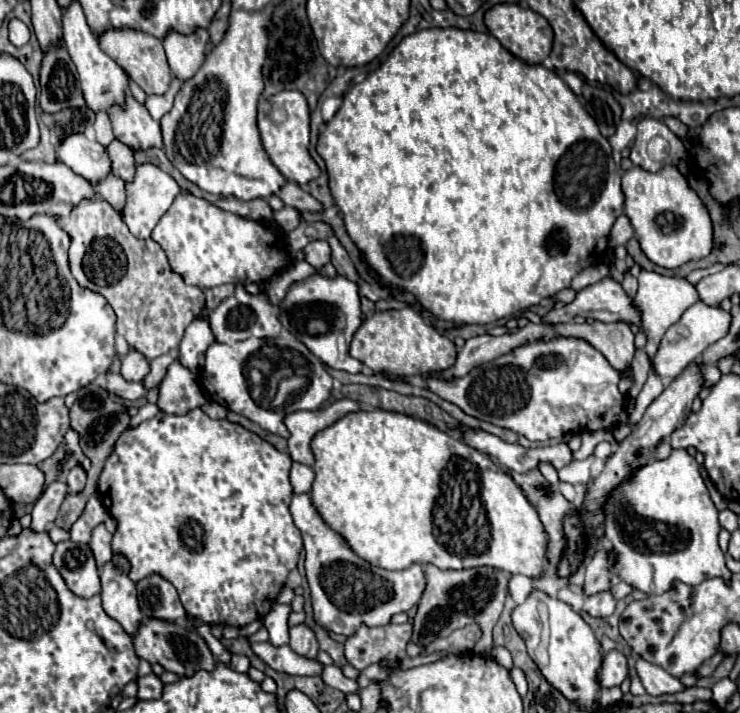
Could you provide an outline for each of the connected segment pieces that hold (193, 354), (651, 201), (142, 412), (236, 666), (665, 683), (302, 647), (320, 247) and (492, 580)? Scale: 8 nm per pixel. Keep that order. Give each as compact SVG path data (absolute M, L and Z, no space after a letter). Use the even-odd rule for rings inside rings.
M198 317L194 319L180 341L180 363L190 369L192 373L200 375L202 365L204 365L204 353L206 349L214 343L214 335L210 331L208 317Z
M664 165L656 173L632 167L622 175L622 191L626 195L624 209L638 235L640 249L652 263L676 269L688 261L702 259L712 251L714 237L710 215L676 165Z
M146 403L146 405L144 405L144 407L140 407L140 409L138 409L138 413L130 419L130 427L138 427L142 421L152 419L158 411L160 411L160 409L158 409L158 405L150 405L150 403Z
M232 653L232 657L230 657L230 669L238 671L238 673L246 673L246 671L248 671L248 667L250 667L248 657L238 655L238 653Z
M638 659L636 661L636 673L644 685L644 689L650 693L650 695L664 695L664 693L678 693L682 691L682 683L680 679L672 677L670 673L666 673L662 667L658 665L652 665L644 659Z
M296 625L290 629L290 647L294 653L314 659L318 653L318 643L314 637L314 631L306 625Z
M326 241L308 243L304 249L304 259L314 267L326 265L330 261L330 245L326 245Z
M432 563L424 565L426 573L426 591L422 595L422 601L418 605L418 613L414 617L414 633L412 641L418 645L428 645L438 637L448 637L454 629L460 629L464 625L476 623L486 639L492 635L492 627L496 625L506 595L508 595L508 581L510 573L496 571L494 567L474 567L474 569L438 569Z

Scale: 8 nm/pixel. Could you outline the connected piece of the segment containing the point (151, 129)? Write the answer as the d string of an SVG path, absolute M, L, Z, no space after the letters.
M126 95L124 105L110 105L108 109L114 137L126 143L130 149L162 147L160 125L150 117L146 107L132 95Z

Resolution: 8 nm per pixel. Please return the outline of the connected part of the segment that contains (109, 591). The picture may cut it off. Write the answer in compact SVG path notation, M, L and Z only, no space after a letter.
M114 553L108 563L102 565L100 569L100 579L102 579L102 601L104 609L110 617L114 617L128 635L134 635L134 629L142 623L142 613L138 607L136 599L136 585L128 577L130 573L130 561Z

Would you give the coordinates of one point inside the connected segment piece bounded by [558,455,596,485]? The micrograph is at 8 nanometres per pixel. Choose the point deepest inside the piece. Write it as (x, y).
(578, 471)

